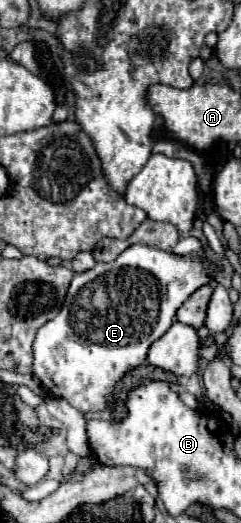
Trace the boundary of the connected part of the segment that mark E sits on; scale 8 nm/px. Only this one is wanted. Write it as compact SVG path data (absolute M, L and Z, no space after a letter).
M134 245L118 255L118 259L112 263L96 263L94 269L76 273L62 311L36 333L34 375L40 379L44 393L50 397L64 397L82 413L106 409L114 401L112 391L116 381L120 381L132 367L146 363L148 347L170 329L180 305L198 287L212 283L212 273L218 271L220 267L216 263L200 255L176 255L156 247Z

